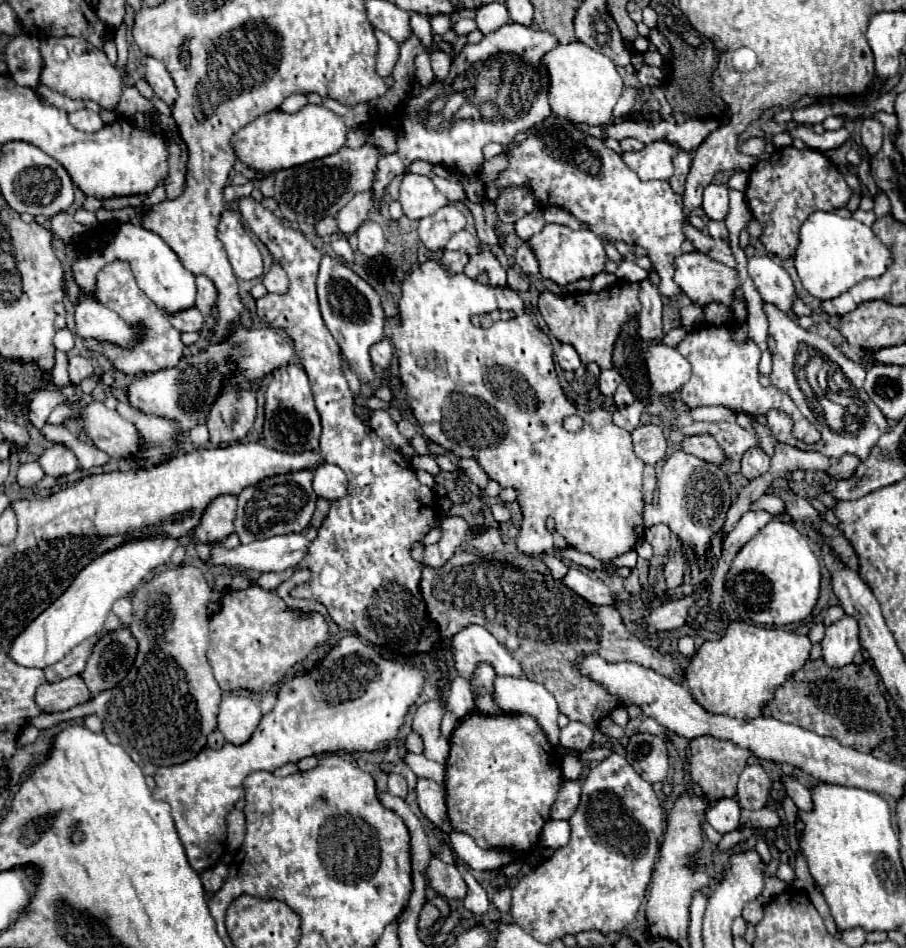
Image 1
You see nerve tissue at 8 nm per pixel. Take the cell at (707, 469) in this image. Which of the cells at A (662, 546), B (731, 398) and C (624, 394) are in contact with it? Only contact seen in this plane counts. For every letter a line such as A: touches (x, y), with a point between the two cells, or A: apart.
A: touches (661, 523)
B: apart
C: apart

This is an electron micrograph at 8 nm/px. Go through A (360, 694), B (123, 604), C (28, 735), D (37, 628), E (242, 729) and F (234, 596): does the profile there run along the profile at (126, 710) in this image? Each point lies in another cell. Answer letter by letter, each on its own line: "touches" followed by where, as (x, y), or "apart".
A: touches (183, 761)
B: touches (132, 611)
C: touches (35, 727)
D: touches (142, 583)
E: touches (218, 711)
F: touches (208, 661)

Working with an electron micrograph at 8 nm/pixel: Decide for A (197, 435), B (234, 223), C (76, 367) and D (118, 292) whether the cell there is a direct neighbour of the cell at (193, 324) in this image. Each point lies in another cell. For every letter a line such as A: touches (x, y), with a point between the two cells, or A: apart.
A: apart
B: apart
C: apart
D: touches (172, 325)

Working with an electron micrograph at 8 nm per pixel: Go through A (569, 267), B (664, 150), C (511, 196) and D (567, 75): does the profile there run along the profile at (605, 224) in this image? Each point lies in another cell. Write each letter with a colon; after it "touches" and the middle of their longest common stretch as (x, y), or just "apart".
A: touches (595, 233)
B: touches (637, 175)
C: touches (519, 187)
D: touches (566, 118)

